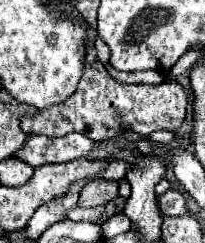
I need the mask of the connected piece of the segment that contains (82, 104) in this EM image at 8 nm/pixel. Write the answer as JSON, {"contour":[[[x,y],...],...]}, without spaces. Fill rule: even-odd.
{"contour":[[[86,27],[86,33],[88,41],[84,57],[84,75],[78,81],[74,95],[54,107],[46,107],[46,111],[40,111],[37,115],[24,116],[22,131],[26,131],[28,135],[32,133],[48,137],[62,137],[66,133],[78,131],[94,141],[116,137],[120,125],[142,135],[150,135],[158,129],[176,131],[186,117],[186,93],[182,85],[178,81],[164,81],[160,85],[126,85],[112,79],[106,67],[96,57],[96,31],[92,27]]]}

